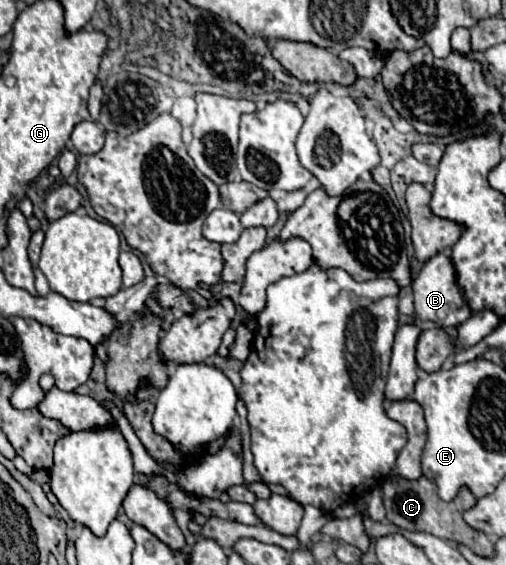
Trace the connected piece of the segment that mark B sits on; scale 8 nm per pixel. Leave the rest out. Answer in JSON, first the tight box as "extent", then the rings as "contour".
{"extent":[413,253,471,329],"contour":[[[437,253],[423,265],[421,273],[413,281],[413,305],[415,305],[417,319],[431,321],[441,329],[461,325],[463,321],[467,321],[471,317],[471,311],[469,311],[459,287],[455,285],[455,269],[447,255]]]}

